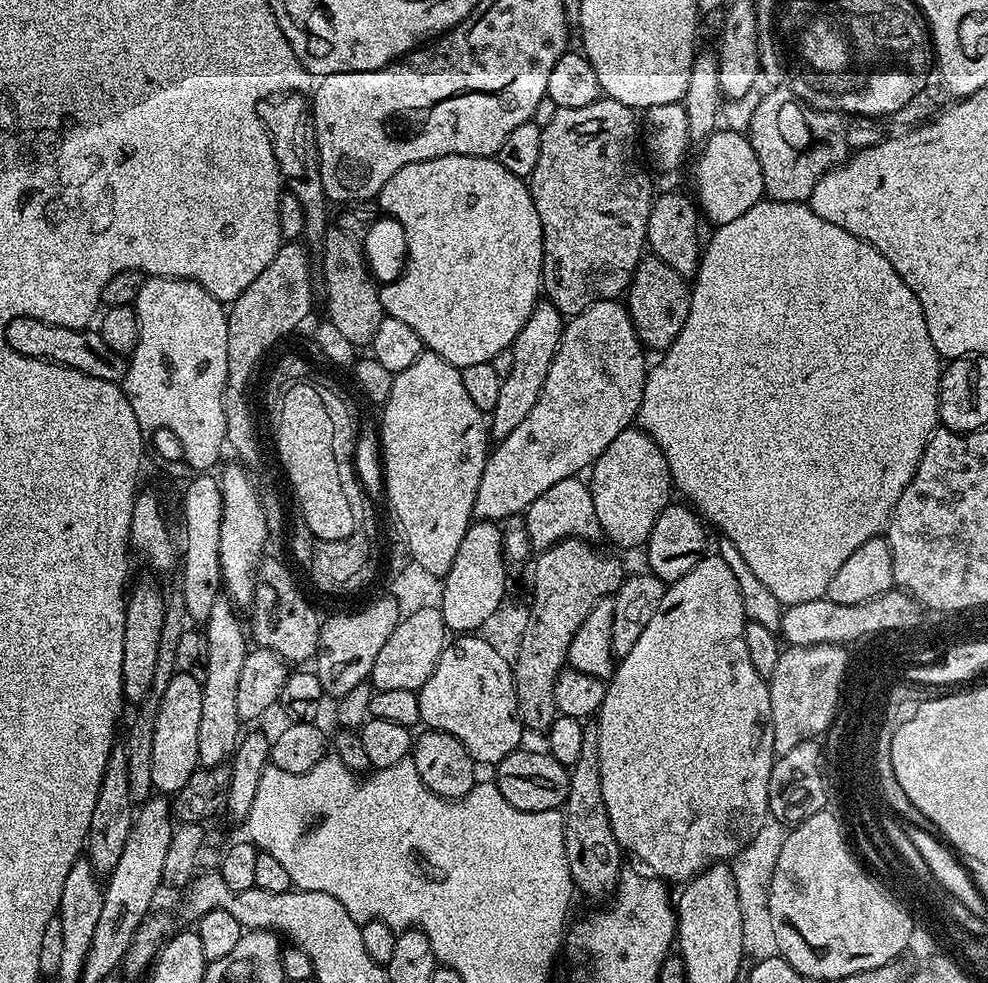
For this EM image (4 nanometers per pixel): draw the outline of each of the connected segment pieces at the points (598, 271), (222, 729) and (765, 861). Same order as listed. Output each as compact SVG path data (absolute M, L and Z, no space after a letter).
M601 98L590 106L558 108L554 118L540 129L542 151L538 153L538 166L534 166L526 183L542 222L542 292L565 318L576 316L594 306L594 302L615 300L627 293L640 257L646 252L654 191L651 178L636 161L638 120L632 116L633 109L622 102Z
M221 596L214 602L213 609L204 621L209 651L209 666L202 681L201 725L198 726L199 765L205 769L224 763L232 756L239 741L242 721L238 718L238 683L243 663L248 653L248 638L238 620L237 609L232 600Z
M768 817L759 828L758 834L730 862L742 915L744 951L754 960L764 960L778 954L774 926L770 921L769 888L774 876L774 866L777 865L789 831L789 825Z

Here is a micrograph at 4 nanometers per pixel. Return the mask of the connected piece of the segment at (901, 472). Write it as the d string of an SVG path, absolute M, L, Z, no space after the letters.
M765 198L760 203L750 206L750 210L746 210L746 214L734 218L734 222L721 224L713 232L716 233L709 240L707 237L706 243L703 245L700 269L690 284L692 297L690 298L690 314L686 314L686 326L682 326L682 334L678 334L678 338L674 338L674 342L664 352L662 362L651 365L648 369L648 376L644 380L644 389L642 390L642 406L640 407L638 424L644 429L645 434L652 436L654 442L658 442L658 446L666 458L666 466L670 466L675 491L679 495L681 492L685 496L681 497L711 527L713 524L721 532L719 535L723 539L734 542L738 554L742 554L742 558L746 558L746 566L750 566L750 570L754 570L754 574L764 583L766 590L770 590L770 594L774 594L774 598L778 598L780 604L787 606L798 602L822 600L828 595L830 578L834 578L834 574L838 574L842 562L846 562L846 558L850 558L850 554L854 554L854 550L858 550L858 546L862 546L862 542L870 542L870 538L881 535L887 529L894 506L898 506L898 498L902 498L902 490L906 490L906 486L910 486L910 482L918 470L922 450L926 450L926 442L940 424L942 358L937 354L934 342L930 342L930 330L926 330L926 318L922 306L918 302L918 298L914 298L914 290L910 290L910 286L906 286L906 282L902 282L898 270L894 270L894 266L890 266L890 262L886 262L886 258L882 258L882 254L878 254L878 250L874 250L874 246L870 246L862 238L854 238L854 234L842 230L842 226L834 226L834 222L826 222L826 218L818 218L818 214L814 214L814 210L808 207L807 203L791 204Z

